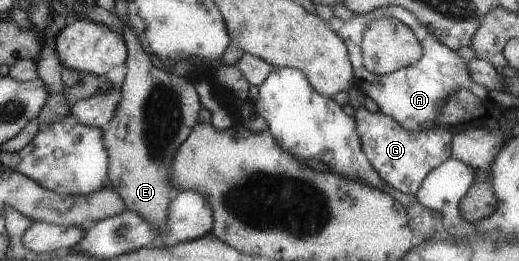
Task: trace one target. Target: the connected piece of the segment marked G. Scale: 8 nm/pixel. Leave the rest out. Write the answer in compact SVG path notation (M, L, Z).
M358 107L355 115L356 133L360 138L360 149L368 156L376 173L403 194L415 195L427 176L451 157L451 131L448 129L426 129L408 131L387 114L371 113L366 107Z

